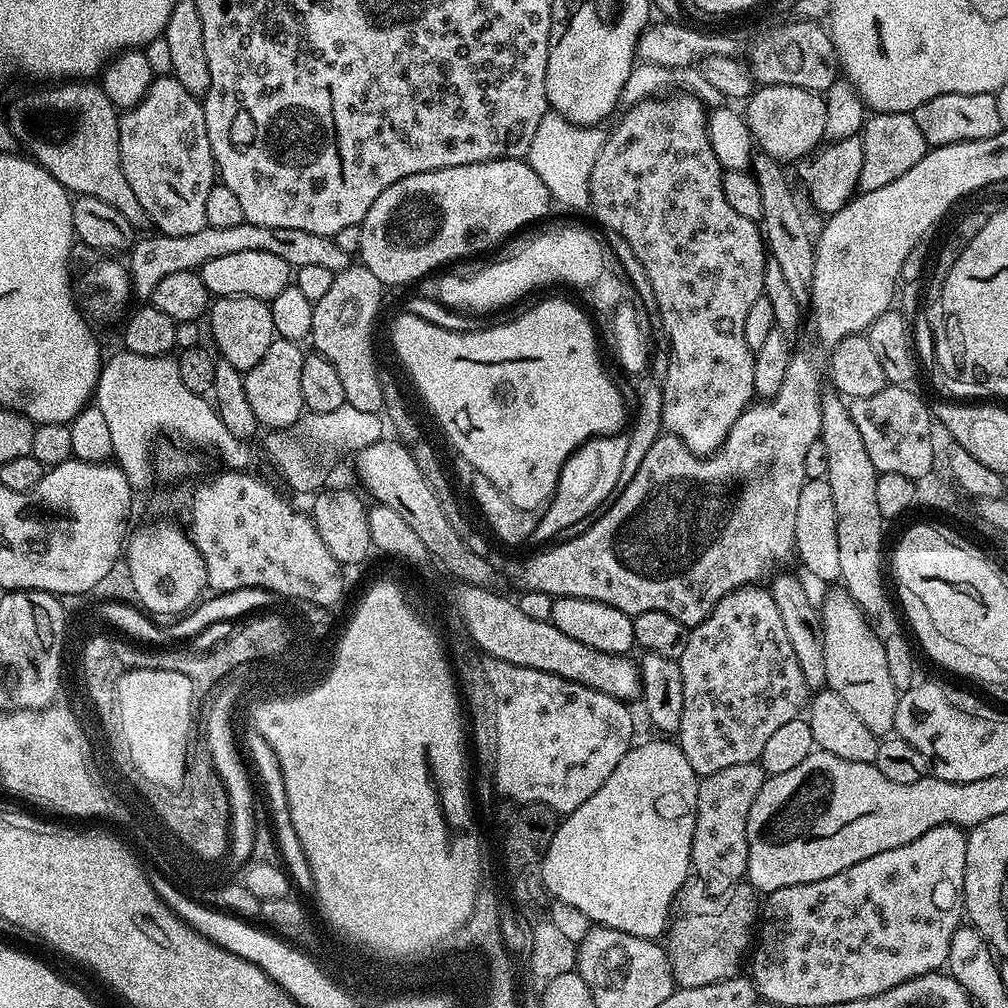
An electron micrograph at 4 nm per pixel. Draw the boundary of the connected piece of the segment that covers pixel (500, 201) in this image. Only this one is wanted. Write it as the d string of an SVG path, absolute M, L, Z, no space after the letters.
M523 159L487 160L477 164L450 166L449 168L423 172L422 174L410 174L406 178L398 178L398 182L386 186L386 190L382 190L382 194L378 194L378 198L374 198L370 210L364 215L364 221L358 226L360 229L358 257L360 256L361 262L368 267L368 272L374 279L381 280L384 284L408 284L411 280L422 279L427 272L432 272L435 268L440 268L443 264L450 263L451 260L460 260L463 256L472 256L475 252L484 252L487 248L492 248L495 244L502 243L507 236L514 235L519 228L524 228L527 224L532 224L535 220L542 219L548 212L548 204L550 205L550 197L546 190L546 182L542 182L542 178L538 178L538 174L534 174L532 167Z

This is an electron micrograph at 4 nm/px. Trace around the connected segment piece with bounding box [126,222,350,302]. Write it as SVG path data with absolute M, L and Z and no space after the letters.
M247 222L232 226L216 226L208 224L198 234L182 234L181 236L165 236L163 234L151 234L144 236L133 243L126 256L126 267L129 276L132 277L132 287L137 297L141 296L141 301L151 301L154 294L154 286L166 278L166 274L176 274L178 272L191 272L198 270L210 258L222 258L222 254L238 254L241 250L266 250L270 254L278 254L293 269L302 266L322 266L322 270L330 270L334 274L343 273L344 269L349 267L350 254L338 246L335 238L323 236L322 234L310 234L310 230L290 230L289 228L267 228Z

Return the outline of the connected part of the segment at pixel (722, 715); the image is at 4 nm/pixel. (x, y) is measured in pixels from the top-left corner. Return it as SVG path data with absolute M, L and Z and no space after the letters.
M759 583L747 584L722 598L714 606L714 610L701 624L695 625L689 631L686 650L682 650L680 655L680 669L682 670L682 694L684 695L684 722L682 725L682 737L684 741L679 741L679 748L682 754L686 754L686 762L696 771L697 777L703 778L714 774L718 770L726 770L726 766L738 766L739 764L751 764L759 761L762 750L766 742L782 726L786 726L794 719L797 719L805 711L810 700L809 681L802 678L802 669L798 666L798 658L794 658L794 649L790 646L790 637L786 634L786 629L782 626L782 617L778 614L778 606L774 606L774 598L767 587Z

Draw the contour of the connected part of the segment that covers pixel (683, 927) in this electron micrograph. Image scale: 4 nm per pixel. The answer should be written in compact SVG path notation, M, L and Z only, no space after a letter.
M696 873L684 880L672 900L666 950L679 988L696 989L739 975L740 964L754 942L760 898L747 881L730 886L725 894L711 895Z

